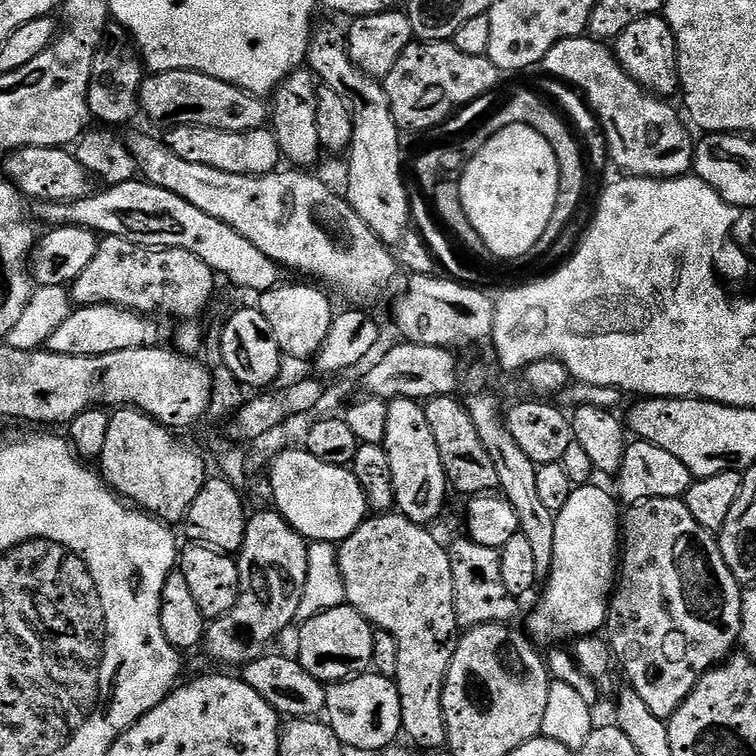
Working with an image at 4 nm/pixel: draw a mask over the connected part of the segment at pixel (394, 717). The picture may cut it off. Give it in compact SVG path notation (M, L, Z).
M361 674L351 680L341 680L326 688L324 703L327 724L338 734L345 749L361 748L364 752L376 752L395 745L396 735L402 732L402 702L395 683L379 674Z

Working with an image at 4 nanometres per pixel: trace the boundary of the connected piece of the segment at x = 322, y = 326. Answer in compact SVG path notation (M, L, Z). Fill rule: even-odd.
M287 284L268 289L259 297L258 307L266 314L266 322L274 326L274 338L278 338L278 346L285 357L293 356L296 360L311 361L320 351L322 342L330 334L334 311L328 296L311 288L308 284Z

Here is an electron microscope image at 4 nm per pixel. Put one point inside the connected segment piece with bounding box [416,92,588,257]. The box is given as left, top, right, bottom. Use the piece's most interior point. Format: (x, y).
(439, 164)

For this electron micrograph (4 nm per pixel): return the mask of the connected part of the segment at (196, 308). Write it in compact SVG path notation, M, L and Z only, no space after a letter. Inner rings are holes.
M106 236L100 240L100 248L96 251L94 262L82 270L82 274L70 285L70 295L77 305L113 304L119 308L130 308L133 312L177 316L180 320L192 320L200 316L208 308L212 295L216 292L217 273L213 272L198 254L181 248L148 248L144 244L136 244L121 236Z

